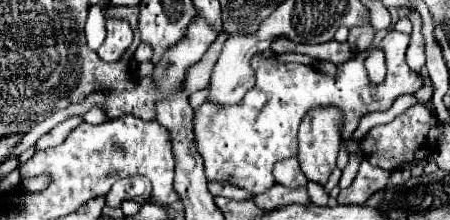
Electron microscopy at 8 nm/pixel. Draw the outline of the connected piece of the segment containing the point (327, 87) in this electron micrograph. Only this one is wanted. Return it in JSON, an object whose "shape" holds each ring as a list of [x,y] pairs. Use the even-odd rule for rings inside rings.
{"shape":[[[388,31],[380,45],[386,53],[388,73],[386,81],[380,85],[372,85],[368,81],[364,69],[364,57],[368,51],[356,53],[354,59],[338,65],[336,77],[328,77],[302,63],[278,63],[276,59],[254,57],[250,65],[256,71],[256,85],[244,95],[240,103],[224,107],[212,101],[204,101],[204,105],[194,111],[194,145],[204,159],[206,179],[232,183],[252,195],[268,191],[276,183],[272,175],[274,165],[288,157],[296,157],[298,125],[306,111],[318,105],[338,105],[344,111],[342,137],[352,137],[364,113],[386,111],[396,97],[418,91],[424,85],[422,77],[406,63],[408,43],[410,35]]]}

